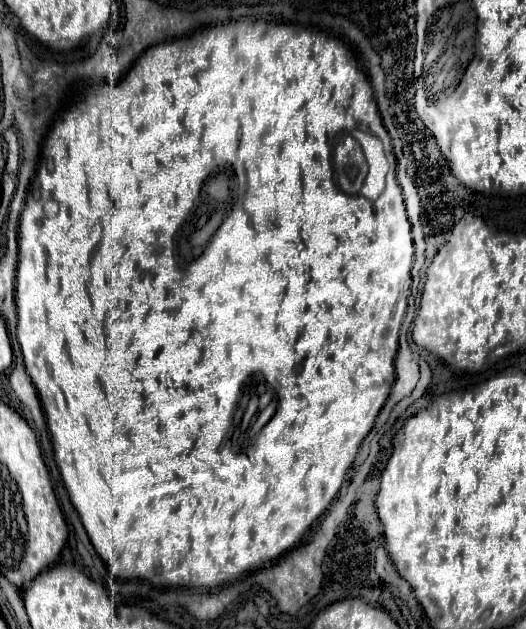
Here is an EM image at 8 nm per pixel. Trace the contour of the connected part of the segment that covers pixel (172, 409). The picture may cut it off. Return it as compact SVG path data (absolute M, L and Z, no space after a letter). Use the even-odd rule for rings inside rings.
M240 19L240 21L230 21L228 25L218 25L212 29L204 29L198 31L190 37L181 37L170 40L156 47L150 47L140 59L138 63L125 73L122 81L116 83L114 87L110 85L90 86L84 95L78 99L78 103L74 103L72 111L68 111L62 121L52 129L52 133L46 139L44 151L37 169L35 178L38 178L38 193L40 197L32 197L32 201L26 201L26 207L22 211L20 217L20 227L18 227L18 247L20 247L20 255L18 255L18 273L16 273L16 307L18 307L18 343L24 355L24 365L26 371L40 395L42 407L44 407L44 415L46 415L46 423L48 423L48 433L50 433L50 441L52 441L52 449L54 449L54 459L56 465L60 469L60 475L64 479L66 491L70 495L72 505L76 507L82 525L90 537L90 543L94 545L96 553L102 555L104 563L106 563L110 573L116 575L116 579L124 579L124 581L132 581L132 579L144 579L150 581L156 587L176 587L176 589L196 589L199 591L216 590L222 585L234 583L236 579L254 573L258 569L268 567L272 561L276 561L280 555L284 555L286 551L290 551L292 547L296 547L304 533L310 529L310 525L330 507L332 499L336 497L336 493L340 491L344 477L350 469L350 465L354 463L354 457L358 453L358 447L362 445L364 437L370 433L370 429L374 427L376 415L380 413L380 409L384 407L384 403L388 401L392 383L396 381L396 369L394 369L394 361L396 361L396 351L398 351L398 331L402 325L402 319L406 315L406 307L408 307L408 297L410 297L410 269L412 269L412 257L414 257L414 245L412 245L412 235L410 235L410 221L406 217L406 209L404 209L404 201L402 201L402 191L396 183L396 157L392 151L392 143L390 139L382 139L384 143L384 151L386 157L390 161L390 171L388 171L388 179L386 179L386 191L380 193L380 197L372 203L368 203L368 199L362 199L360 195L348 195L344 191L340 191L340 187L336 185L336 181L332 179L334 171L332 171L332 149L338 143L338 137L342 133L350 133L354 129L358 129L358 123L362 121L362 117L366 113L370 113L370 109L376 107L374 101L374 93L370 87L370 81L364 73L364 69L360 67L358 59L354 57L354 53L338 39L328 37L326 32L315 27L296 27L296 25L280 25L280 23L266 23L266 21L248 21L248 19ZM222 169L232 169L234 171L234 179L236 179L236 187L234 187L234 203L232 203L232 211L226 217L226 221L218 227L218 231L212 235L210 243L202 249L190 249L190 247L180 247L178 245L178 235L184 227L186 217L192 211L192 205L196 201L196 197L200 195L204 183L220 173ZM46 201L54 201L58 205L56 215L46 215L44 211L44 203ZM240 435L248 437L248 443L242 445L240 449Z

